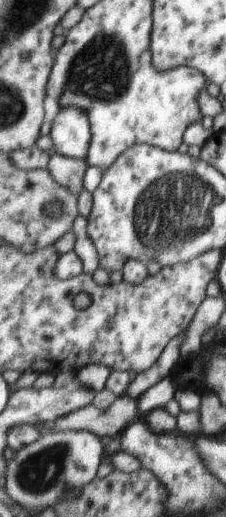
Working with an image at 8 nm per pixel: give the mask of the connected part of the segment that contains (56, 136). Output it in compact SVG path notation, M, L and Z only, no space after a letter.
M76 105L61 107L50 127L54 152L88 160L93 130L88 113Z

